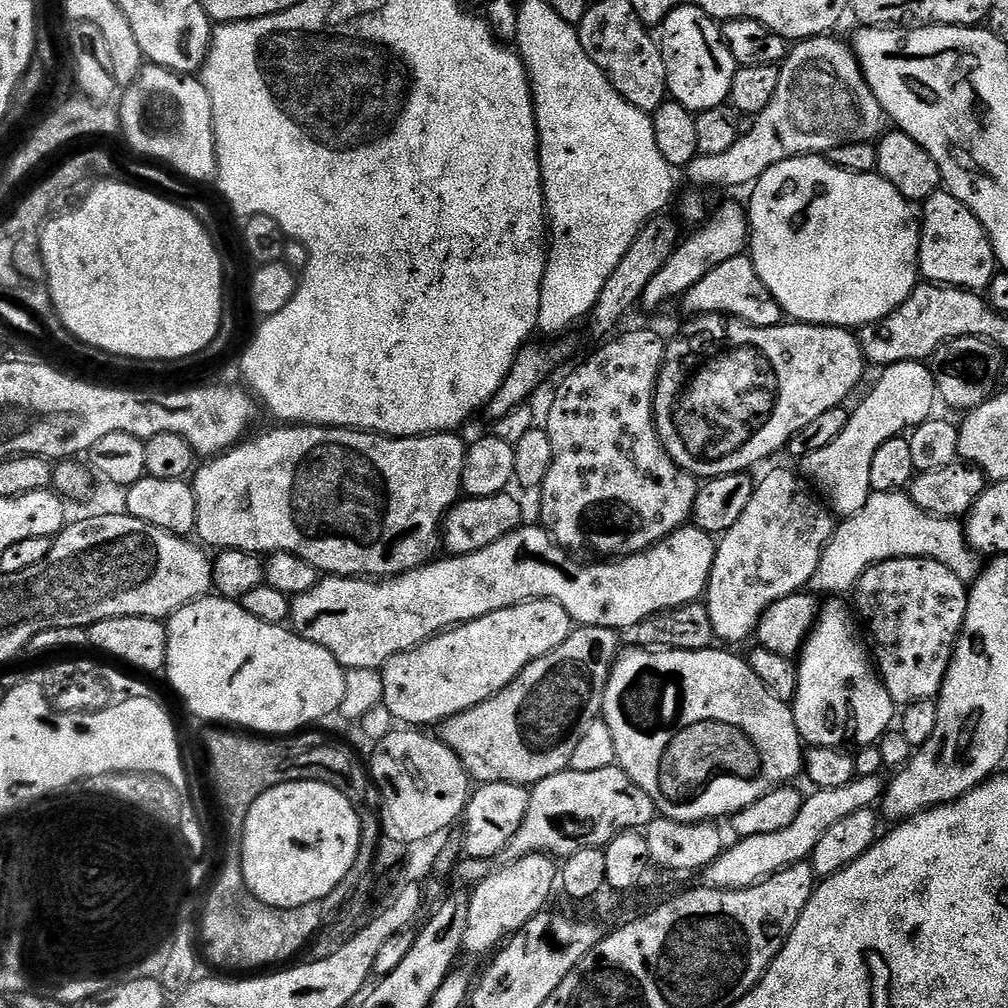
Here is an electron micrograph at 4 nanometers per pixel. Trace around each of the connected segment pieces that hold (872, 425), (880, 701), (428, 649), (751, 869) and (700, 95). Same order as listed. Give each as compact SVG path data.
M918 360L898 362L887 365L881 372L884 373L880 381L869 390L868 397L856 409L851 409L842 434L821 443L824 445L813 452L811 449L799 461L804 471L803 479L812 483L821 492L816 491L821 497L828 496L827 507L840 518L858 514L872 495L870 465L874 463L874 454L878 454L878 446L933 419L932 407L938 404L936 383L927 363Z
M795 594L774 602L761 616L754 636L759 647L770 650L776 655L789 658L795 657L795 652L804 644L808 631L816 624L816 629L808 636L804 644L804 653L798 659L798 690L796 699L792 701L792 717L798 726L798 734L805 745L813 748L839 748L841 750L859 750L873 747L885 732L894 724L892 711L894 705L886 686L874 667L873 657L864 649L860 641L861 629L855 615L844 604L828 604L824 613L816 620L816 600L812 594Z
M528 600L524 604L515 604L513 608L503 608L497 612L486 614L477 620L465 624L457 624L447 632L439 632L431 636L425 644L420 644L408 652L398 654L384 663L383 707L404 726L439 726L444 720L456 714L462 714L486 702L490 697L498 695L516 675L530 662L550 654L572 633L574 621L566 610L553 600Z
M879 775L874 776L857 776L856 779L849 782L846 786L842 786L838 790L816 790L805 799L802 810L798 810L798 818L794 818L794 822L790 822L790 826L786 826L786 830L780 830L774 834L758 834L757 836L746 836L737 839L736 845L725 847L724 852L719 858L708 868L703 869L703 883L710 888L729 888L730 890L742 890L749 888L755 884L762 884L765 880L769 880L774 874L778 874L783 868L789 868L792 864L803 864L809 859L814 850L814 846L818 846L818 842L822 842L822 837L828 833L831 828L838 822L842 822L842 818L846 818L849 814L855 814L857 810L866 810L867 808L879 805L884 795L886 787L885 781L880 781Z
M699 3L679 4L664 19L658 32L658 43L666 66L668 95L675 103L694 114L722 108L729 103L738 65L726 46L721 25L706 15Z

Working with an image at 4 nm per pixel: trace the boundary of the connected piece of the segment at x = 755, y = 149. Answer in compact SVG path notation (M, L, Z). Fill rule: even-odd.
M835 35L816 36L813 40L799 41L789 51L787 60L780 68L778 90L774 98L770 98L770 106L762 110L760 116L751 121L752 129L745 131L726 154L696 155L688 163L686 175L697 189L700 188L740 188L743 184L755 185L770 166L795 156L827 154L838 146L846 146L854 142L870 144L879 141L886 131L886 117L878 98L874 98L874 90L864 81L860 64L856 61L856 53L847 43L835 40Z

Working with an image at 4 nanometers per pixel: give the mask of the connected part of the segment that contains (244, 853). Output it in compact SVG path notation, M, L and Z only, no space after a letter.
M299 780L274 786L252 803L242 819L244 829L239 845L245 886L270 907L293 909L303 904L327 901L330 890L338 887L346 874L350 874L358 858L362 829L356 808L329 784Z

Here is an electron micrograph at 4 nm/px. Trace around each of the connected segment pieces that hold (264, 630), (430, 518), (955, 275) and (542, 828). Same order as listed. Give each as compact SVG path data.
M209 594L192 604L179 608L176 613L169 616L166 621L168 629L168 645L166 646L166 662L164 668L168 672L168 680L172 688L184 699L184 704L200 720L217 720L220 726L235 726L240 730L247 730L252 734L296 734L309 726L316 726L319 720L324 720L328 715L339 713L342 694L346 694L346 669L336 661L334 654L306 638L297 636L295 632L287 627L262 622L254 618L254 614L246 614L244 607L235 600L224 600L215 594Z
M276 426L273 432L264 432L261 436L253 435L251 438L245 438L240 441L234 448L228 449L227 452L221 452L215 458L208 458L203 461L195 469L194 475L191 477L190 483L194 490L194 498L198 506L198 518L196 519L195 535L198 537L201 545L207 546L212 550L246 550L257 554L271 554L274 552L289 552L290 554L298 554L298 558L306 558L306 562L310 562L310 566L314 566L321 574L328 576L351 576L353 578L391 578L393 576L401 576L410 570L422 567L423 564L429 563L437 555L436 547L439 549L442 544L442 521L452 507L455 506L457 500L462 496L462 466L464 465L464 453L466 451L465 441L459 440L459 435L451 432L433 432L430 436L382 436L374 432L366 432L363 430L353 430L350 428L325 428L323 426Z
M947 190L935 192L929 200L923 201L922 208L919 275L945 288L987 289L988 283L996 277L998 261L982 222Z
M613 766L606 770L590 770L574 772L565 770L538 782L528 798L526 818L522 818L522 826L518 826L518 834L505 846L502 856L505 861L521 860L527 856L543 856L567 858L570 854L578 854L578 850L587 848L605 848L607 844L623 832L635 832L647 828L658 813L650 794L642 790L623 768Z

